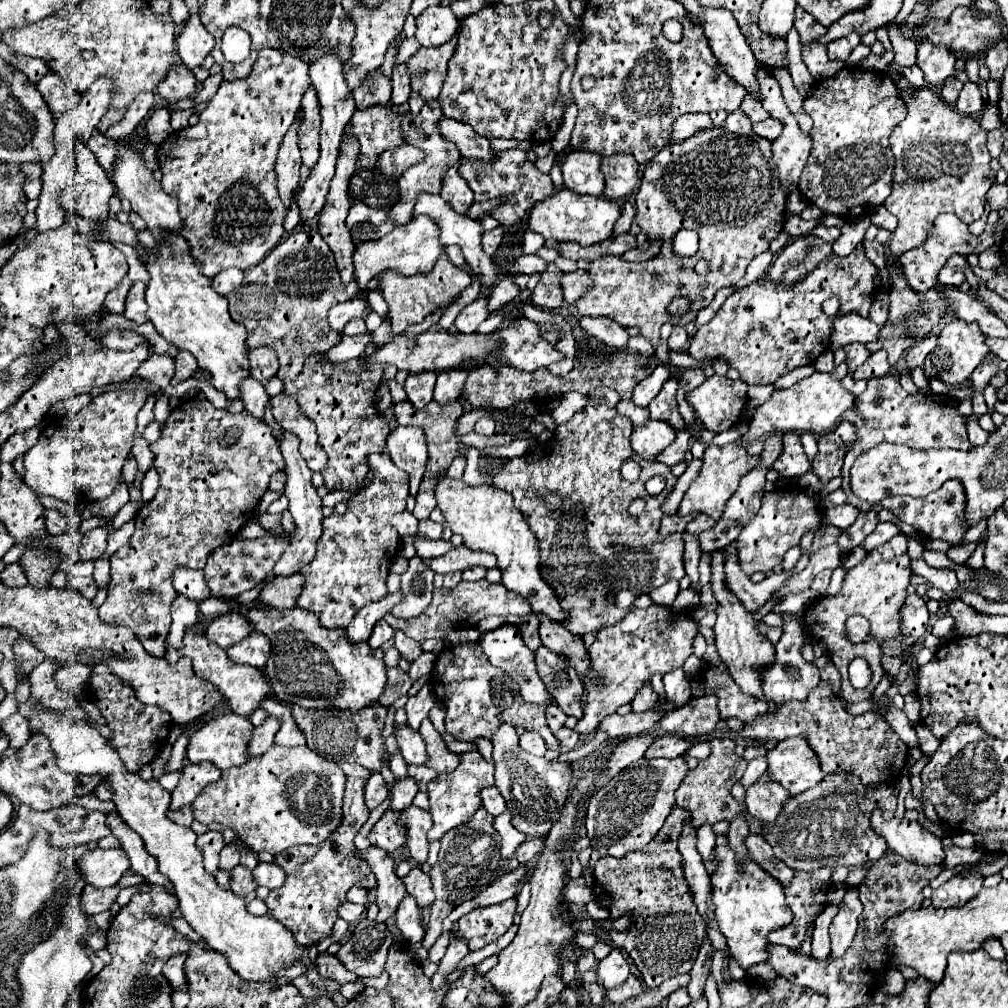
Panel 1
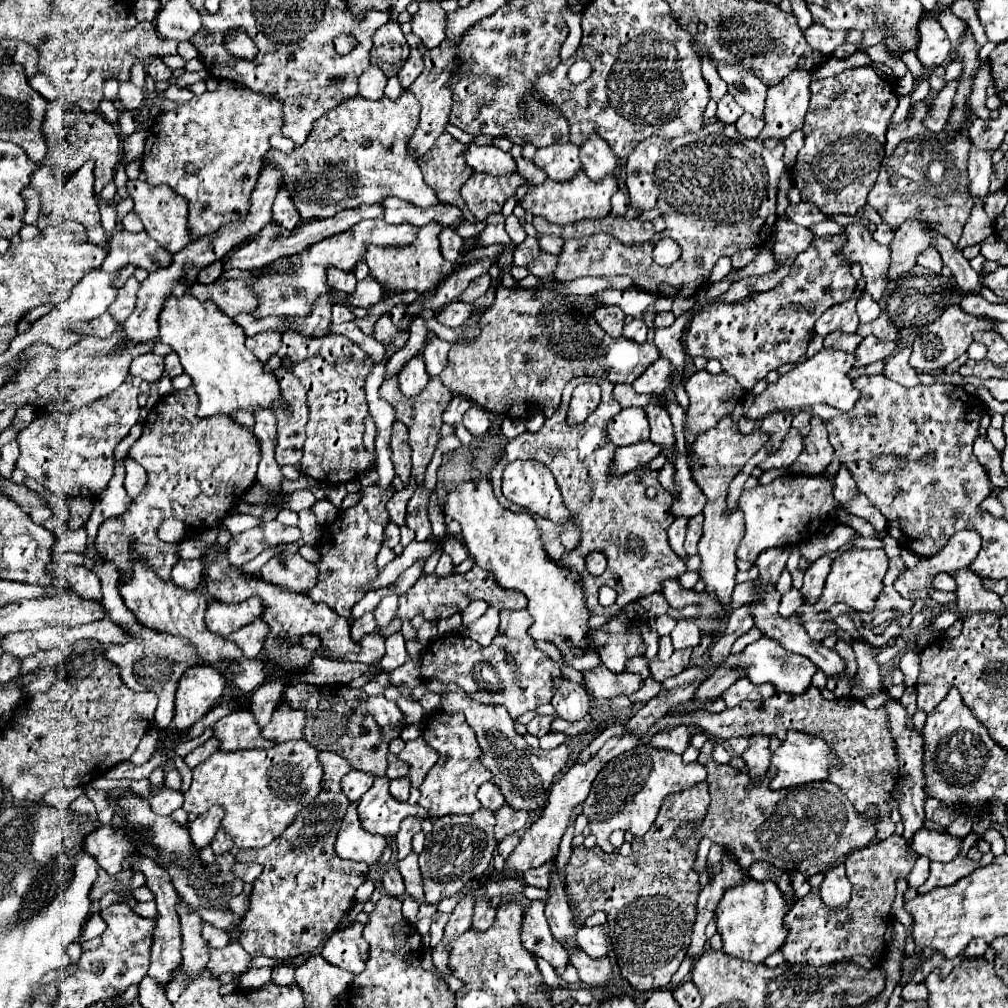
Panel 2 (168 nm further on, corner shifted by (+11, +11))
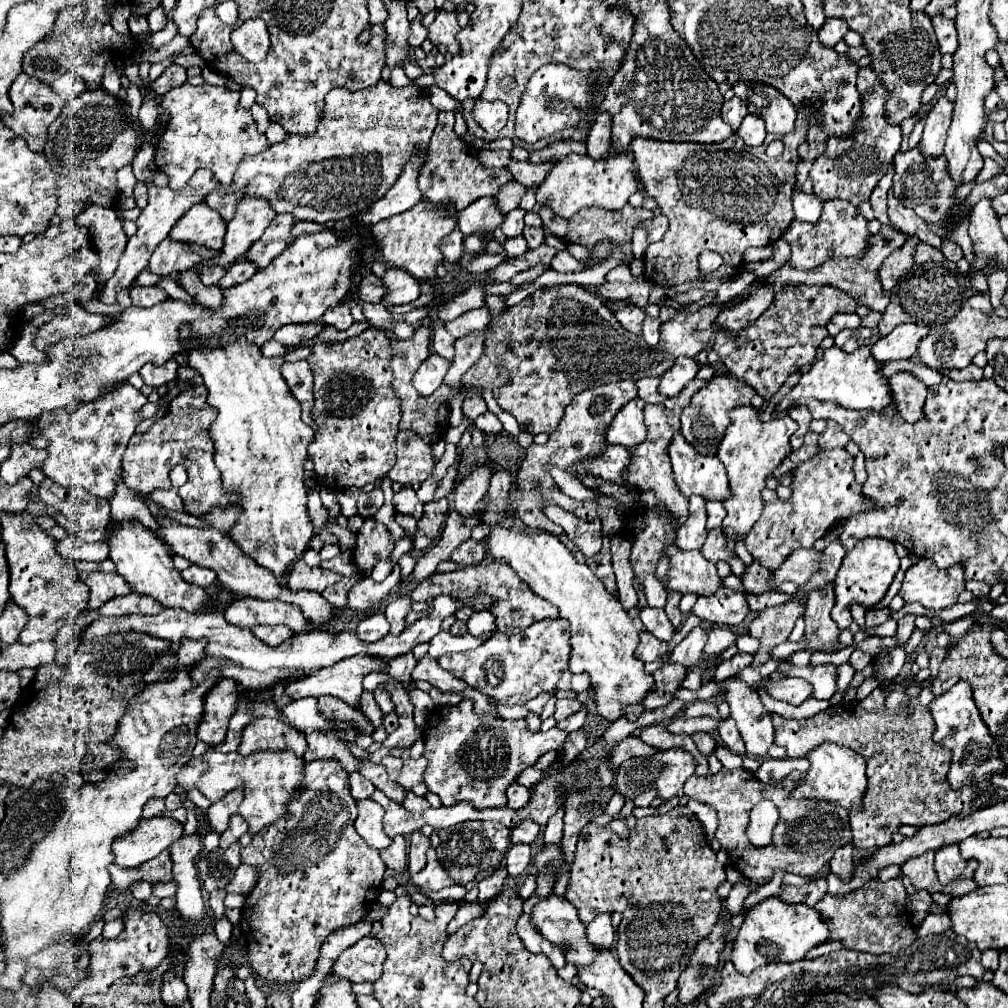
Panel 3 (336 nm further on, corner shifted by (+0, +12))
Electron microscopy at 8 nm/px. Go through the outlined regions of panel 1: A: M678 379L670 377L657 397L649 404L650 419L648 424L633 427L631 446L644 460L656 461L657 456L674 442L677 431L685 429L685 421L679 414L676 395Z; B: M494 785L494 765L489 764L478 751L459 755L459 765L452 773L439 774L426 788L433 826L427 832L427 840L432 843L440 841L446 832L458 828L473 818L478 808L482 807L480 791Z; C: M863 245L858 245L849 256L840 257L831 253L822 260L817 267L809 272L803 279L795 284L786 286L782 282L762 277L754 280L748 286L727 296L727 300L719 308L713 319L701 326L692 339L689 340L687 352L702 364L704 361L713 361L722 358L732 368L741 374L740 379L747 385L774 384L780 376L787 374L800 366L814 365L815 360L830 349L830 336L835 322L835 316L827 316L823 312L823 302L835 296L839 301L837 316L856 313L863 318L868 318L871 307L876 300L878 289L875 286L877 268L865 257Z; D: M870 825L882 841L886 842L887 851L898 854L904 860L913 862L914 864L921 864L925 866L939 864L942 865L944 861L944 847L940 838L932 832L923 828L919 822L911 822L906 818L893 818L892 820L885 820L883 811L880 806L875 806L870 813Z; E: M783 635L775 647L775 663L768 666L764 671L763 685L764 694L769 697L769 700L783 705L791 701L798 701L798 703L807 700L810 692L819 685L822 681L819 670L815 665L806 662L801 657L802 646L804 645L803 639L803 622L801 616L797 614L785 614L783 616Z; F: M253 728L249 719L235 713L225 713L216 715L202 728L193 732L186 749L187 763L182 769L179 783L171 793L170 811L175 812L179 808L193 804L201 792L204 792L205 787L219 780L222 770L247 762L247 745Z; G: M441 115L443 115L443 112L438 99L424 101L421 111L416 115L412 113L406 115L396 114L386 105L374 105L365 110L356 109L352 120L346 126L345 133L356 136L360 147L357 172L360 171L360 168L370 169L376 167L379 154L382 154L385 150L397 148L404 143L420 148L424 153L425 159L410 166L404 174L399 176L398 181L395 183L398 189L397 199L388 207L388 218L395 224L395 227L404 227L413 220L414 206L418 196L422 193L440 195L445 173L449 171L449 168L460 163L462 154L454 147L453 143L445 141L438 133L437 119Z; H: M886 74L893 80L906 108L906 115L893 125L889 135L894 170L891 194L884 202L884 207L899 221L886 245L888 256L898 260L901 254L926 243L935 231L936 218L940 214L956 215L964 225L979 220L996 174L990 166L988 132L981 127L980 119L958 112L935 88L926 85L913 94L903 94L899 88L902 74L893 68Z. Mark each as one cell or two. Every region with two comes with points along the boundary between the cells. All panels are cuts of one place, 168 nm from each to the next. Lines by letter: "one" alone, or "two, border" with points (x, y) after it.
A: two, border (650, 419), (661, 419), (676, 431)
B: one
C: one
D: one
E: one
F: two, border (187, 763), (209, 762), (221, 770)
G: two, border (405, 115), (399, 125), (401, 139), (404, 142)
H: one

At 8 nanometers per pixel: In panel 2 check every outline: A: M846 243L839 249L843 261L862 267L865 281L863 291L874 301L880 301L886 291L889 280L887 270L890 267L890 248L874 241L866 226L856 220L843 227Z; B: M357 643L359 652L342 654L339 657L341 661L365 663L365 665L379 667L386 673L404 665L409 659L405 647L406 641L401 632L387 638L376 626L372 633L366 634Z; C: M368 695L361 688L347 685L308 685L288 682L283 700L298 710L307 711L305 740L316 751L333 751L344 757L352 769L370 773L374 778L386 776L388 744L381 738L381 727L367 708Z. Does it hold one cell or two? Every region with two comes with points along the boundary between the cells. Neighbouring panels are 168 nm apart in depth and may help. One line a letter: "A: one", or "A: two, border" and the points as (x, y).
A: one
B: two, border (387, 638), (384, 641), (384, 654), (378, 661), (378, 666)
C: one

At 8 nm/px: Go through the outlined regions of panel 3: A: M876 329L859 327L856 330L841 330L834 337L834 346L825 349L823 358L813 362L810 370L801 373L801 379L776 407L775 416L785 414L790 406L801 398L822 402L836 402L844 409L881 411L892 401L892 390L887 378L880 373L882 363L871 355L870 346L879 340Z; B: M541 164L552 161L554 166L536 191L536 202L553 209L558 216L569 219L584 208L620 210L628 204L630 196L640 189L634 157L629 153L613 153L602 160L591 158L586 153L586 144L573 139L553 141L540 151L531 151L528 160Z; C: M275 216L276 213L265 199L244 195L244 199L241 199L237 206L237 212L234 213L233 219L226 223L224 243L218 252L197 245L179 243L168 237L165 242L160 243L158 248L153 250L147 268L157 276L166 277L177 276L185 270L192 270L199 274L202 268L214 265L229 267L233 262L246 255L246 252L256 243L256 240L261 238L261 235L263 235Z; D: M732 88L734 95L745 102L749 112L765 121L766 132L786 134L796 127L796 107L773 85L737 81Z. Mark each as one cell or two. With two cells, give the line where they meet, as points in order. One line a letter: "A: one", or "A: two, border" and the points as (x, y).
A: two, border (834, 345), (848, 352), (861, 345), (869, 347)
B: two, border (585, 153), (571, 152), (554, 163)
C: two, border (217, 252), (208, 258), (203, 258), (190, 269)
D: one

